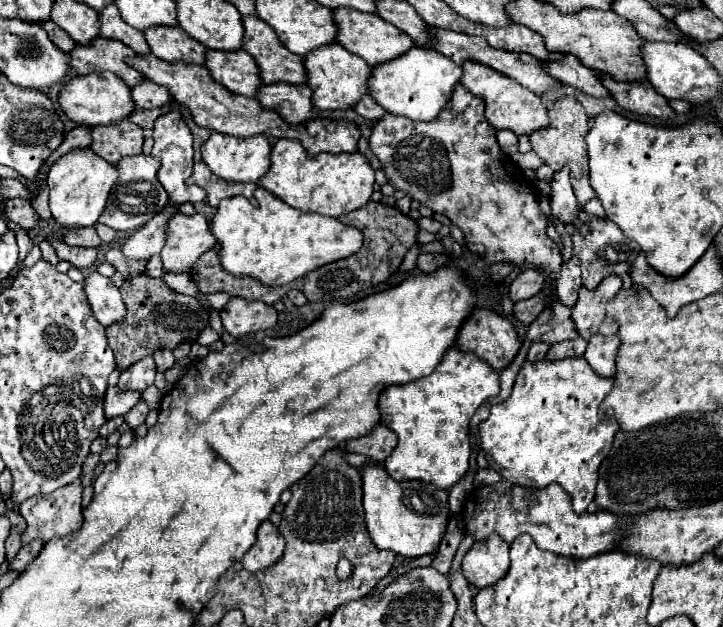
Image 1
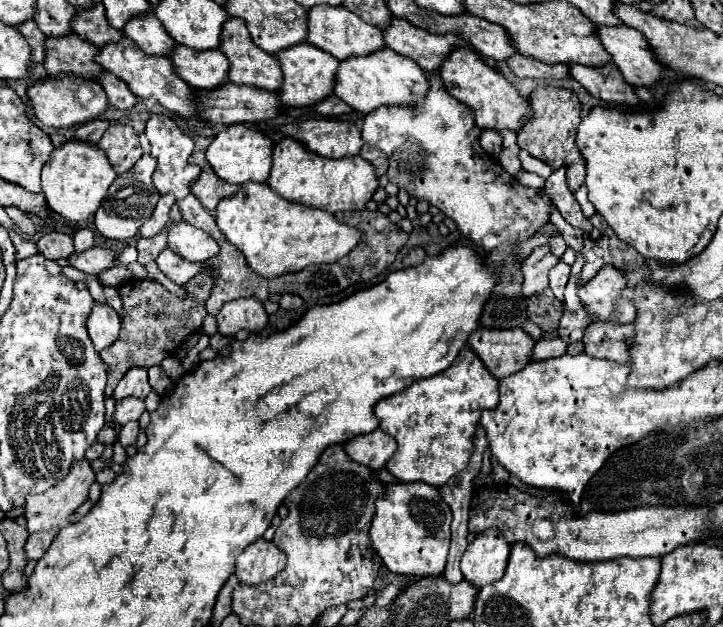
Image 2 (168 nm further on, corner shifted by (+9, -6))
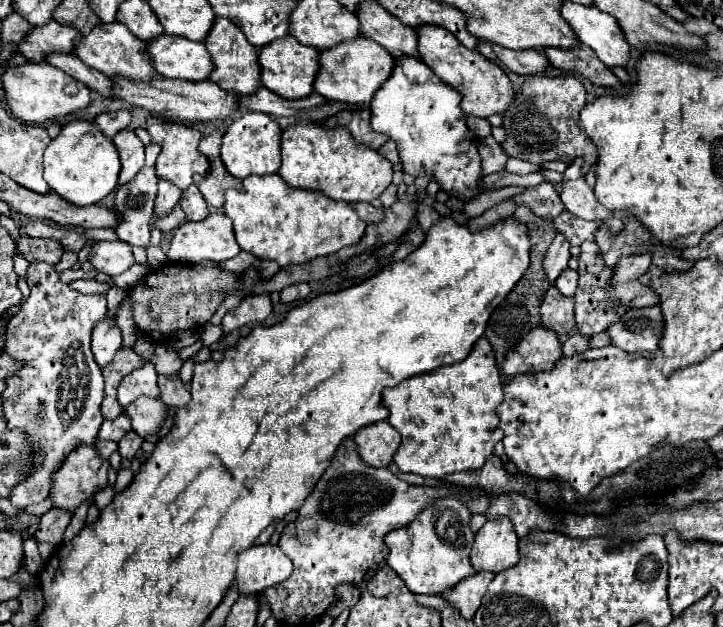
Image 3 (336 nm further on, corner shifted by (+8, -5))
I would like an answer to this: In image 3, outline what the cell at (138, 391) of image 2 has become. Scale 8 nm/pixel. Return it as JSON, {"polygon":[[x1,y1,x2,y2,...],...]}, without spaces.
{"polygon":[[146,363,138,369,134,369,132,373,128,373,120,387,118,387,118,401,122,407,126,407,128,403,132,403,136,397,146,395,146,397,158,397,158,373,154,369,152,363]]}

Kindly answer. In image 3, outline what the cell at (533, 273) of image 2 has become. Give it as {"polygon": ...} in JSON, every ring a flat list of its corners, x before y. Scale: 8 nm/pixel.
{"polygon":[[556,235,542,259,542,269,544,269,550,283,554,283,556,277,568,267,568,259,570,259,568,241,562,235]]}

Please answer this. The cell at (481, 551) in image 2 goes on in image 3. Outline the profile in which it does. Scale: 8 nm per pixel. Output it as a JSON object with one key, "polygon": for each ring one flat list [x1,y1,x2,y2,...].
{"polygon":[[506,517,486,521,484,527,476,533,470,551,470,563,474,571,500,573,516,565,518,559,518,537,512,529,512,523]]}

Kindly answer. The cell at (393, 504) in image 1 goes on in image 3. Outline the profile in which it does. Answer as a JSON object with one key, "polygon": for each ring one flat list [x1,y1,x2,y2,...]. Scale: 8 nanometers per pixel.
{"polygon":[[438,497,424,511,420,511,410,525,394,529,384,537,384,543,390,549,386,563,400,575,412,593,440,595,444,589,450,589,460,579,474,573,468,559,474,541,468,527,470,515,468,507,458,499]]}

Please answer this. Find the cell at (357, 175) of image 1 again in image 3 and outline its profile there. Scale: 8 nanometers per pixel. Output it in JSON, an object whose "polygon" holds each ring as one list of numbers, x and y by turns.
{"polygon":[[300,121,282,133,282,167,278,175,290,187,320,191,332,201,370,203,392,183,392,163,378,151,356,145,346,129,326,129,320,123]]}

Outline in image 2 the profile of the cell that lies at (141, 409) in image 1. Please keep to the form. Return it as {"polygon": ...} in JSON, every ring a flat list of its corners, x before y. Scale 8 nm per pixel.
{"polygon":[[129,422,121,428,121,434,119,434,119,442,121,446,133,446,137,442,137,434,139,434,139,422]]}

